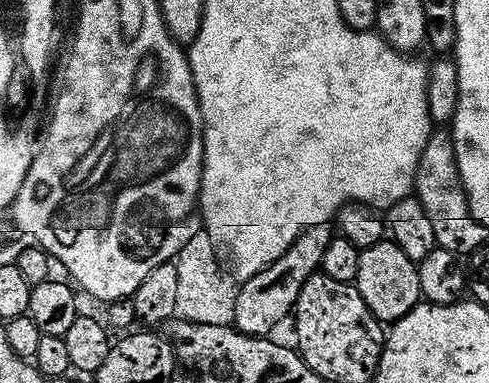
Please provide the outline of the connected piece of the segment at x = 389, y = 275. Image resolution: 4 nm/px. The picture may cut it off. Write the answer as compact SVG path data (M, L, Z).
M382 240L360 251L356 287L373 311L373 317L385 324L393 324L407 316L422 301L418 263L412 262L392 240Z

